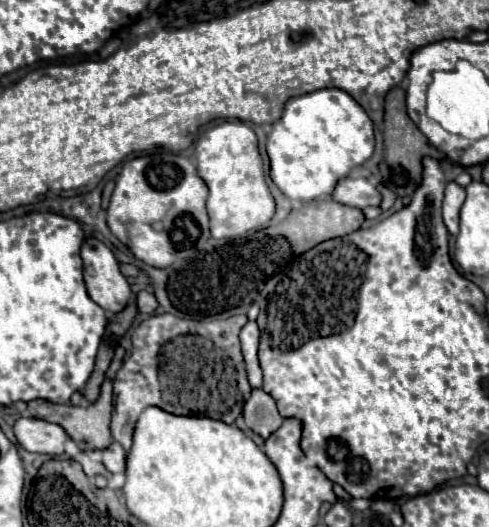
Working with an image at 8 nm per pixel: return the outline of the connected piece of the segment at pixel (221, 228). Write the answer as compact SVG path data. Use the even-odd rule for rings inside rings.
M222 122L204 130L196 142L194 162L198 176L208 186L206 210L212 238L234 238L262 228L274 216L272 194L264 182L258 140L244 122Z

